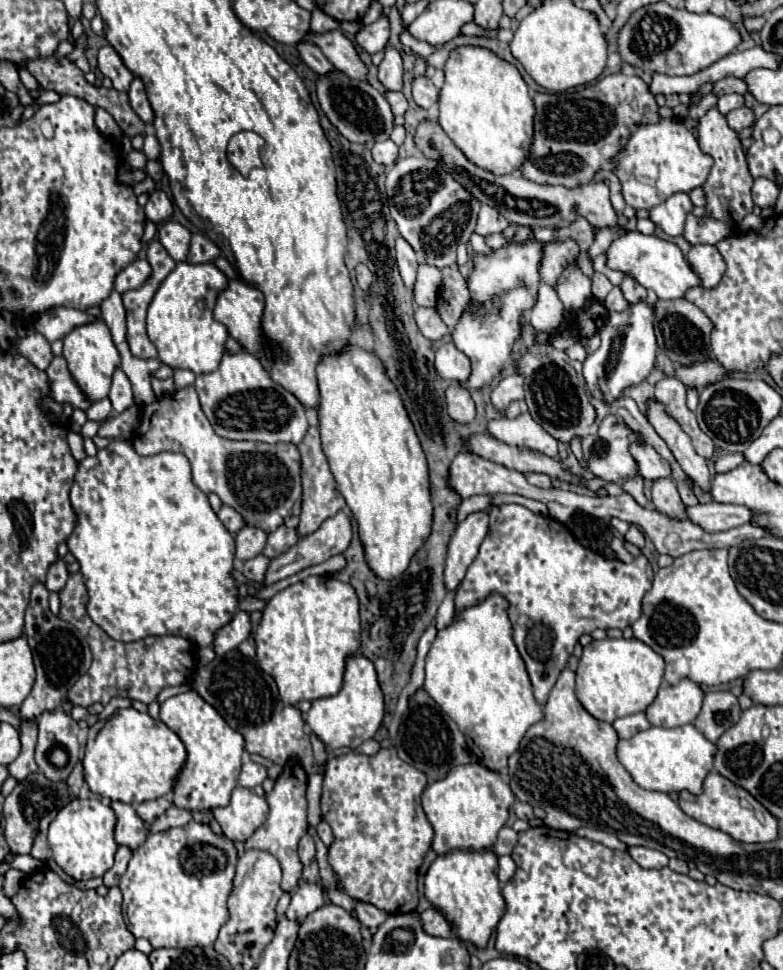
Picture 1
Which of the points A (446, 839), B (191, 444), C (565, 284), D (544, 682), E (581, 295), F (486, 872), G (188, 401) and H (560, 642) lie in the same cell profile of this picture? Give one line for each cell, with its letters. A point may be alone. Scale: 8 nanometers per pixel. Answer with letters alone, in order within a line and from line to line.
A
B G
C E
D H
F

